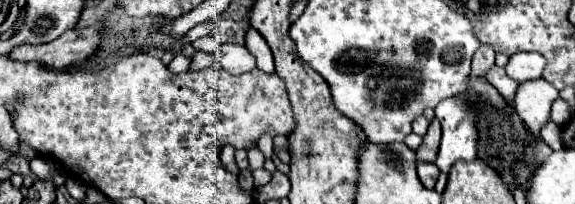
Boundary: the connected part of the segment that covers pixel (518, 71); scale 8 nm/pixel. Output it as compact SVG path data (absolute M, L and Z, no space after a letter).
M522 52L510 56L510 62L506 64L506 74L518 82L528 82L542 78L542 72L546 68L546 58L538 52Z

